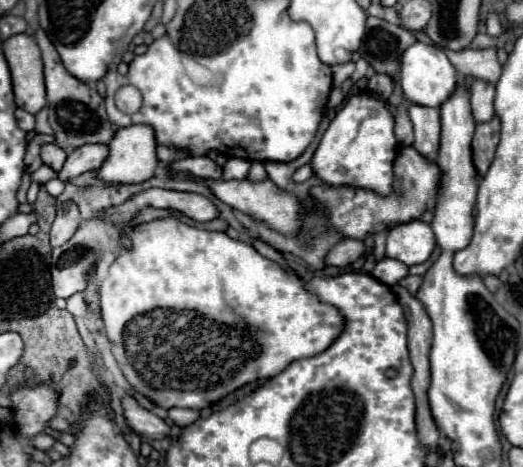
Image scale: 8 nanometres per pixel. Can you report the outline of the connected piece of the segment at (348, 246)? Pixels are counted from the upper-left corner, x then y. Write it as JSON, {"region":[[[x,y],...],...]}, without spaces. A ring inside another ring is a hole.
{"region":[[[345,237],[341,239],[327,255],[327,265],[335,265],[335,267],[347,267],[351,263],[355,263],[365,251],[365,245],[363,241],[359,239],[351,239],[351,237]]]}

